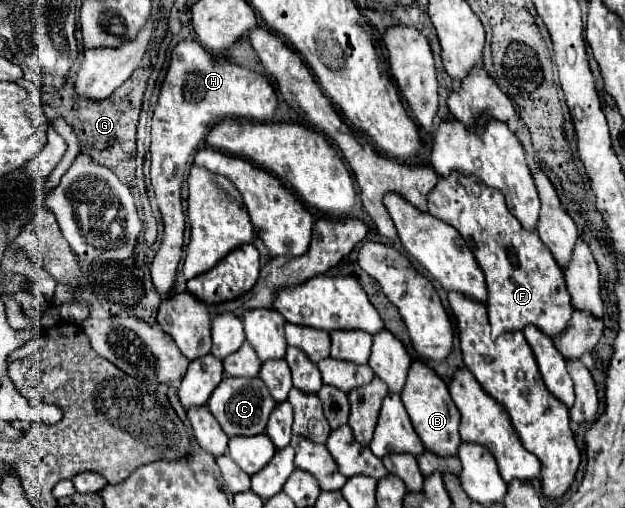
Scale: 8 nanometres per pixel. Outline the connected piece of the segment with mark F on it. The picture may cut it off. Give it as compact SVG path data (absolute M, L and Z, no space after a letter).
M453 172L453 176L441 176L433 192L427 196L429 202L429 214L437 216L439 220L451 224L457 228L471 248L471 252L477 258L477 264L485 272L487 278L487 312L489 312L489 322L491 322L491 336L497 338L501 332L515 332L523 330L527 324L535 324L541 332L547 336L557 336L561 334L569 320L571 320L571 296L567 292L565 280L563 280L563 270L561 266L553 260L549 248L541 244L541 238L537 236L537 230L525 230L521 222L509 212L505 198L501 192L493 188L485 188L475 176L461 176L461 172Z

